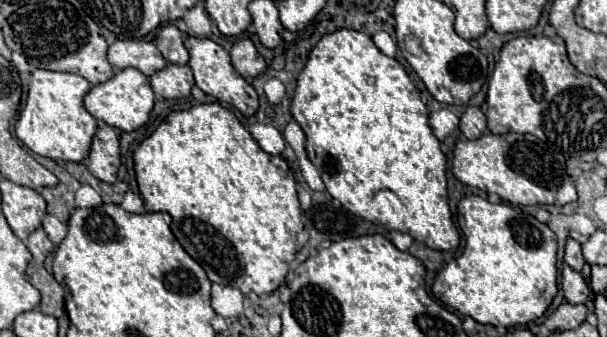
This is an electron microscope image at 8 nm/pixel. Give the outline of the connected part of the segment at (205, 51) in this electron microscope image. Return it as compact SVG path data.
M188 36L188 38L184 40L184 44L186 44L188 52L190 52L190 62L188 62L188 66L190 66L192 72L194 72L196 86L198 86L202 92L218 98L220 102L226 102L226 104L234 106L234 108L240 110L246 118L254 116L256 110L258 110L258 94L256 94L256 90L234 70L234 66L230 64L230 54L228 54L220 44L208 40L208 38Z

